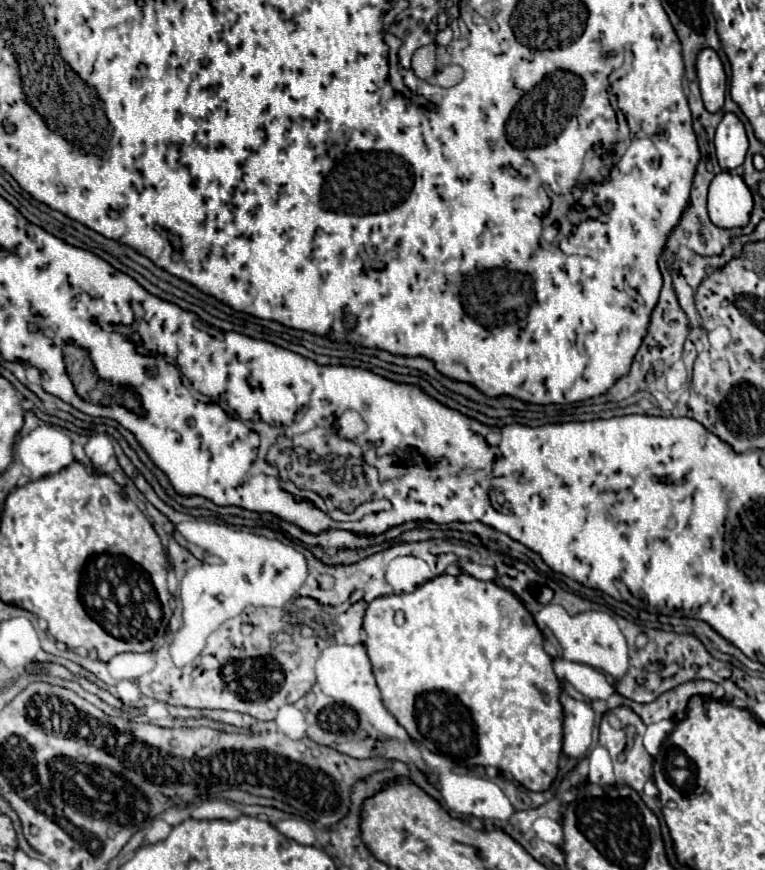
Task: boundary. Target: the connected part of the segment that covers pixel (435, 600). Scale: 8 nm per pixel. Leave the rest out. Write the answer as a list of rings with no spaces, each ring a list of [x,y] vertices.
[[[464,572],[460,576],[436,576],[414,592],[376,598],[366,610],[364,632],[382,702],[412,740],[446,756],[456,768],[494,766],[510,772],[516,782],[532,792],[544,792],[552,786],[564,740],[564,708],[558,702],[560,680],[544,650],[542,632],[512,592]]]

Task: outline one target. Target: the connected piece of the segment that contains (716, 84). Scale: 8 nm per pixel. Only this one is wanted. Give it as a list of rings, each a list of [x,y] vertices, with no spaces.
[[[710,48],[702,50],[696,62],[696,72],[704,108],[708,108],[708,112],[720,112],[726,94],[726,72],[718,54]]]

